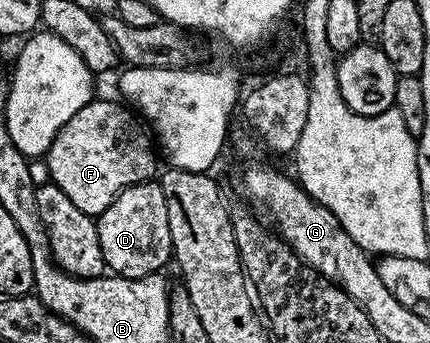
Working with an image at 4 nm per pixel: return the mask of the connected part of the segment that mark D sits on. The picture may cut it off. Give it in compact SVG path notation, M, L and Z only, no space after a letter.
M145 180L141 184L124 188L115 198L115 202L111 202L111 206L107 206L107 210L103 210L103 214L96 217L96 221L99 230L99 246L103 246L105 266L110 273L123 276L127 280L138 280L150 276L153 272L161 272L168 260L170 263L173 256L171 226L167 222L167 198L163 198L160 183Z

